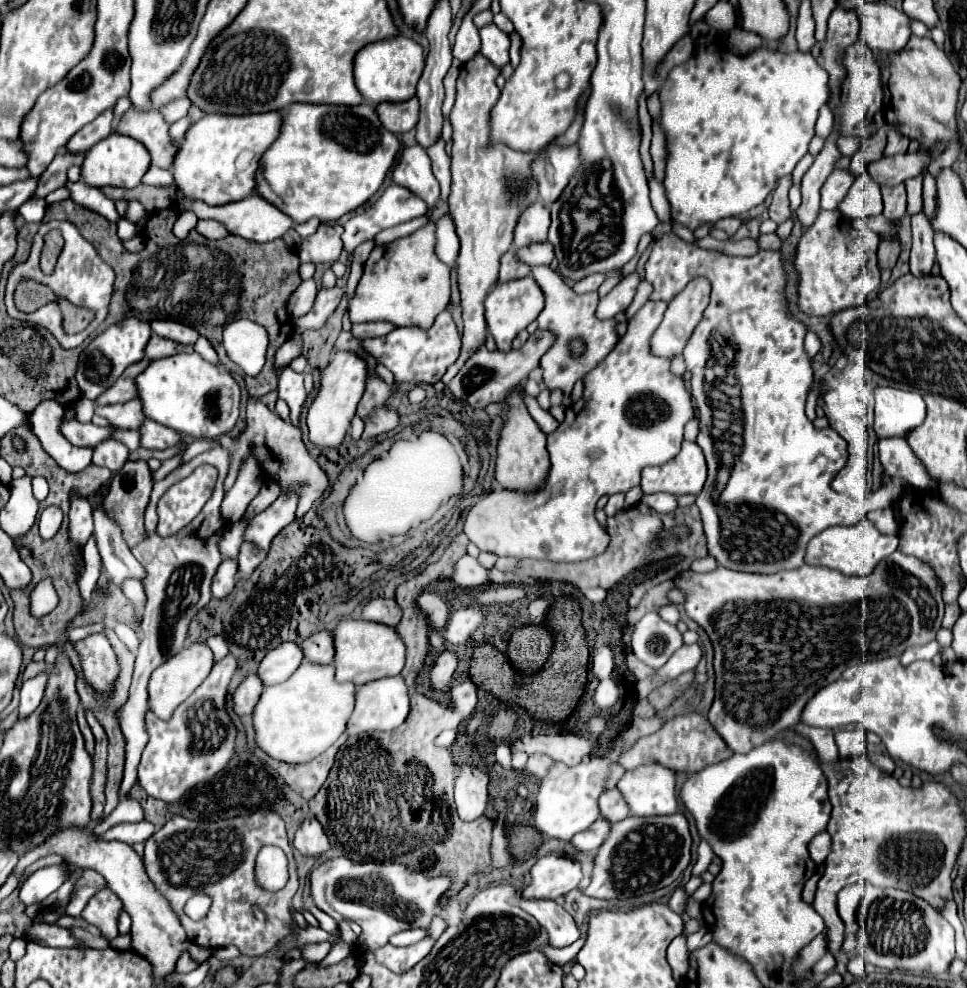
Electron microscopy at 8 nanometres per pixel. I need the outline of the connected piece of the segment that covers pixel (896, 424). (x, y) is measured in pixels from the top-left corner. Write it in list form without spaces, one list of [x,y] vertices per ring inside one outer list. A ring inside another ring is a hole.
[[[875,388],[875,422],[879,438],[903,436],[925,420],[925,402],[915,392],[897,388]]]

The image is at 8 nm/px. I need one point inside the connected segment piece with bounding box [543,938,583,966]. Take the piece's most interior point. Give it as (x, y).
(562, 956)

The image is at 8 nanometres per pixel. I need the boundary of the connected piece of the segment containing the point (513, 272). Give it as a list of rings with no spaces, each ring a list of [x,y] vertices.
[[[513,250],[511,252],[505,252],[503,258],[501,258],[501,270],[499,270],[499,280],[497,284],[501,282],[509,282],[509,280],[515,280],[515,278],[523,278],[531,272],[529,266],[517,262],[517,258],[513,256]]]

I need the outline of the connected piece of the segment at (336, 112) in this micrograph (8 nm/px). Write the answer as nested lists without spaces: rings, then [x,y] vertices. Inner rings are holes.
[[[291,104],[287,110],[285,110],[285,116],[283,116],[283,128],[281,128],[281,134],[279,138],[273,142],[273,146],[263,154],[261,158],[261,170],[259,170],[259,176],[257,176],[257,192],[269,200],[271,204],[275,204],[283,214],[291,216],[293,222],[301,224],[301,222],[307,222],[309,218],[319,218],[321,222],[333,222],[333,220],[339,220],[343,214],[349,214],[353,210],[357,210],[359,206],[363,206],[371,196],[377,194],[377,190],[381,188],[381,184],[385,182],[385,176],[387,172],[393,168],[395,164],[395,158],[397,158],[397,152],[401,150],[401,140],[391,134],[381,122],[379,122],[379,116],[375,114],[375,106],[373,104],[359,104],[359,106],[335,106],[335,104]]]

